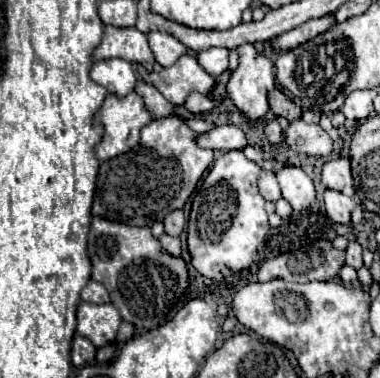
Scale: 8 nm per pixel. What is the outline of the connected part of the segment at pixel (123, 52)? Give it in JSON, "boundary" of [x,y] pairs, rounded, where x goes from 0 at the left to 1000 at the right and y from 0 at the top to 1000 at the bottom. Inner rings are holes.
{"boundary":[[[276,66],[271,103],[245,135],[245,156],[276,161],[297,151],[313,151],[345,167],[366,167],[366,172],[387,172],[387,188],[403,188],[403,167],[408,167],[403,140],[387,119],[382,87],[361,82],[355,71],[318,77],[318,71]]]}

